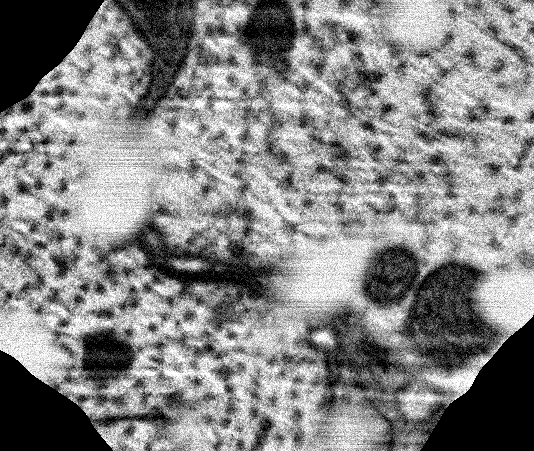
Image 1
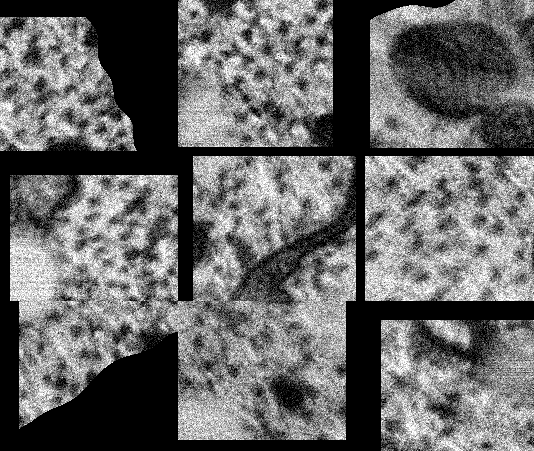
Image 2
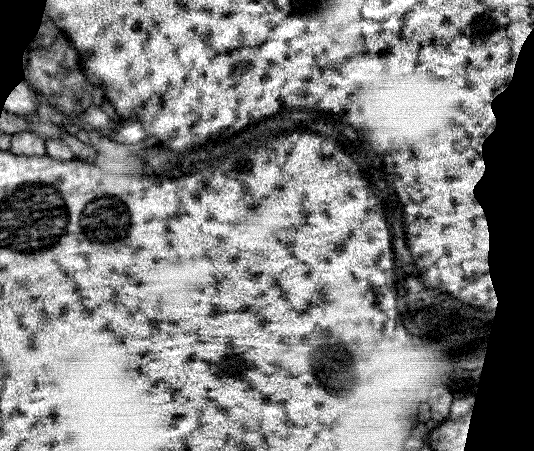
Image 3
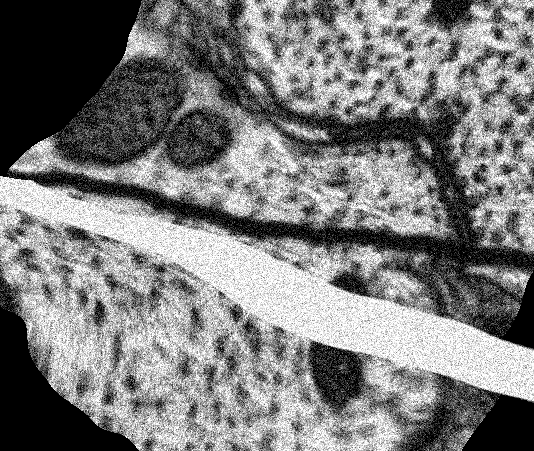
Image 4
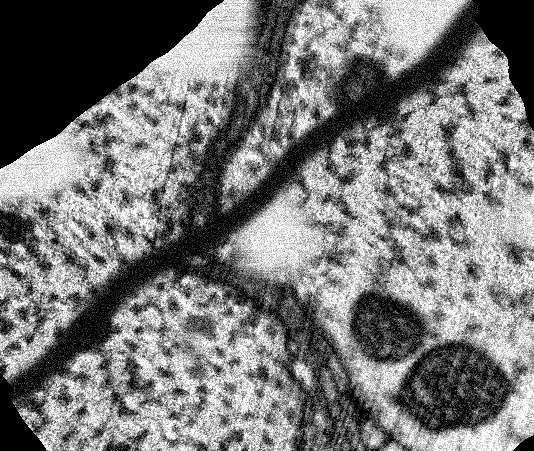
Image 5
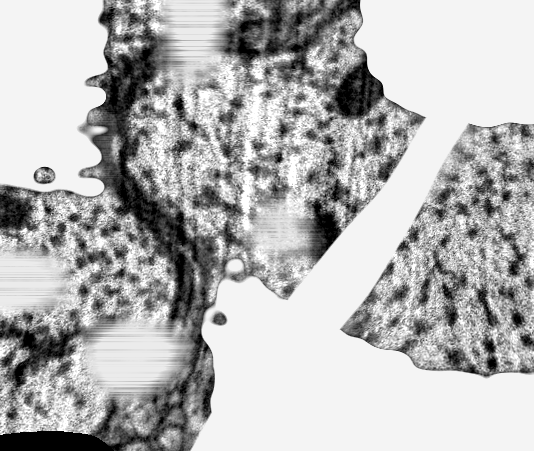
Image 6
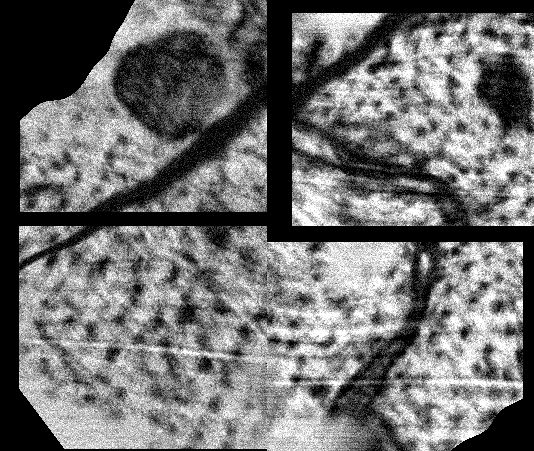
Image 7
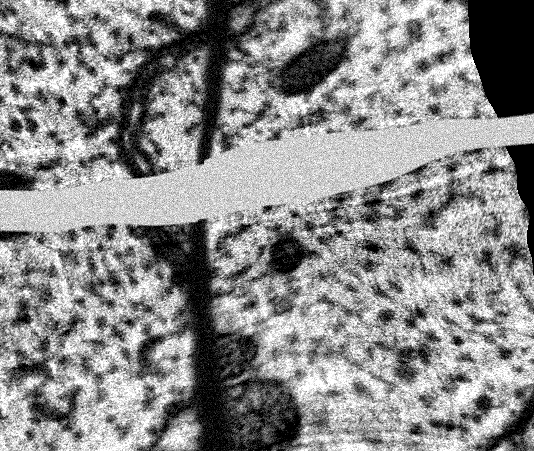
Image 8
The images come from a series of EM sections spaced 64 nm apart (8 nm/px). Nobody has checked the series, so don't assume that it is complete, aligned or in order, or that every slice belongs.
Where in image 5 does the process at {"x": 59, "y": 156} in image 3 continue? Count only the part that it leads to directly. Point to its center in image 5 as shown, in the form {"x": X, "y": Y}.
{"x": 374, "y": 437}

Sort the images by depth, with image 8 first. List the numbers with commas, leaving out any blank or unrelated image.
8, 6, 4, 2, 7, 1, 5, 3

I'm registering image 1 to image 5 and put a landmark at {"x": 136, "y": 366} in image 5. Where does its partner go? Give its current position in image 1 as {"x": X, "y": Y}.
{"x": 166, "y": 378}

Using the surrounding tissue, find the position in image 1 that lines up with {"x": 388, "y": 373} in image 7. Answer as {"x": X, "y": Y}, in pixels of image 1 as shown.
{"x": 149, "y": 79}

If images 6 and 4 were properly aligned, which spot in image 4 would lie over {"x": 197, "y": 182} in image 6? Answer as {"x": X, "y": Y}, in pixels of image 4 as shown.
{"x": 355, "y": 180}

